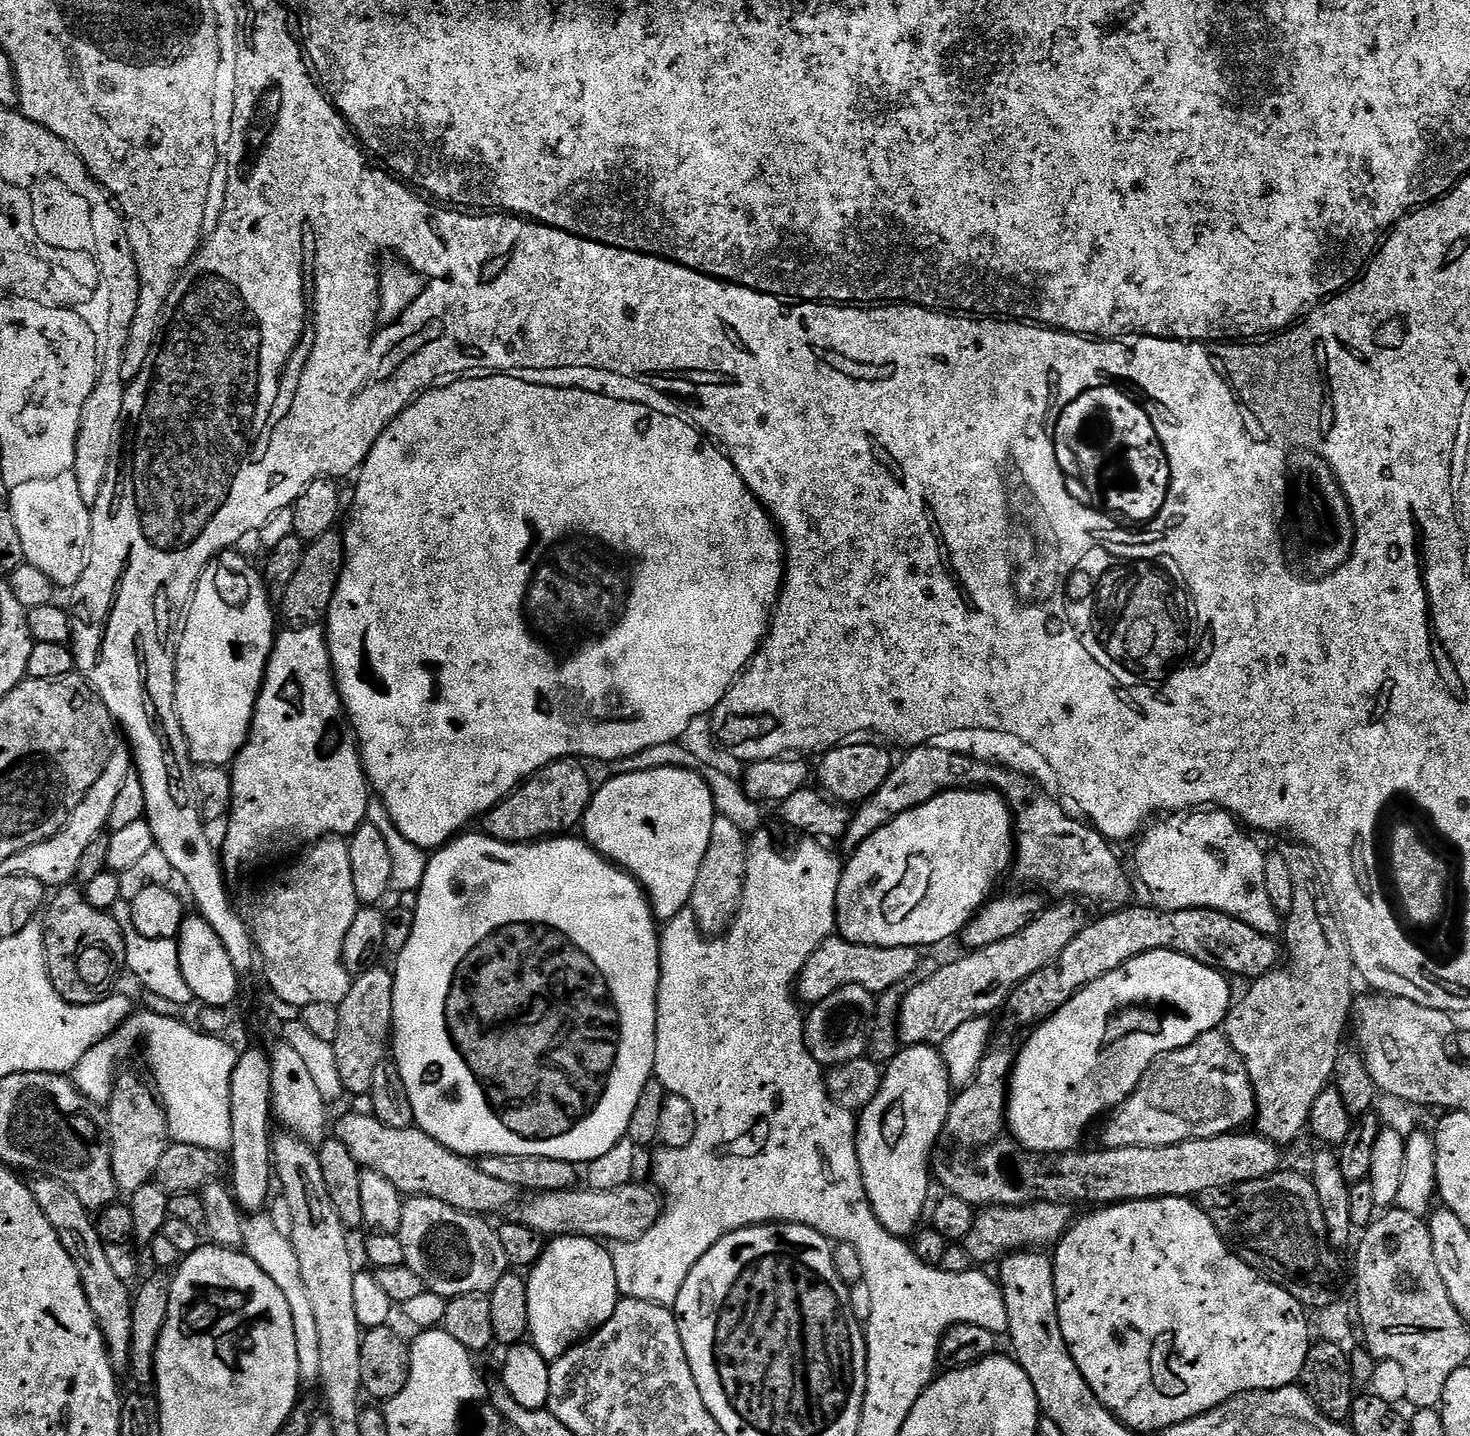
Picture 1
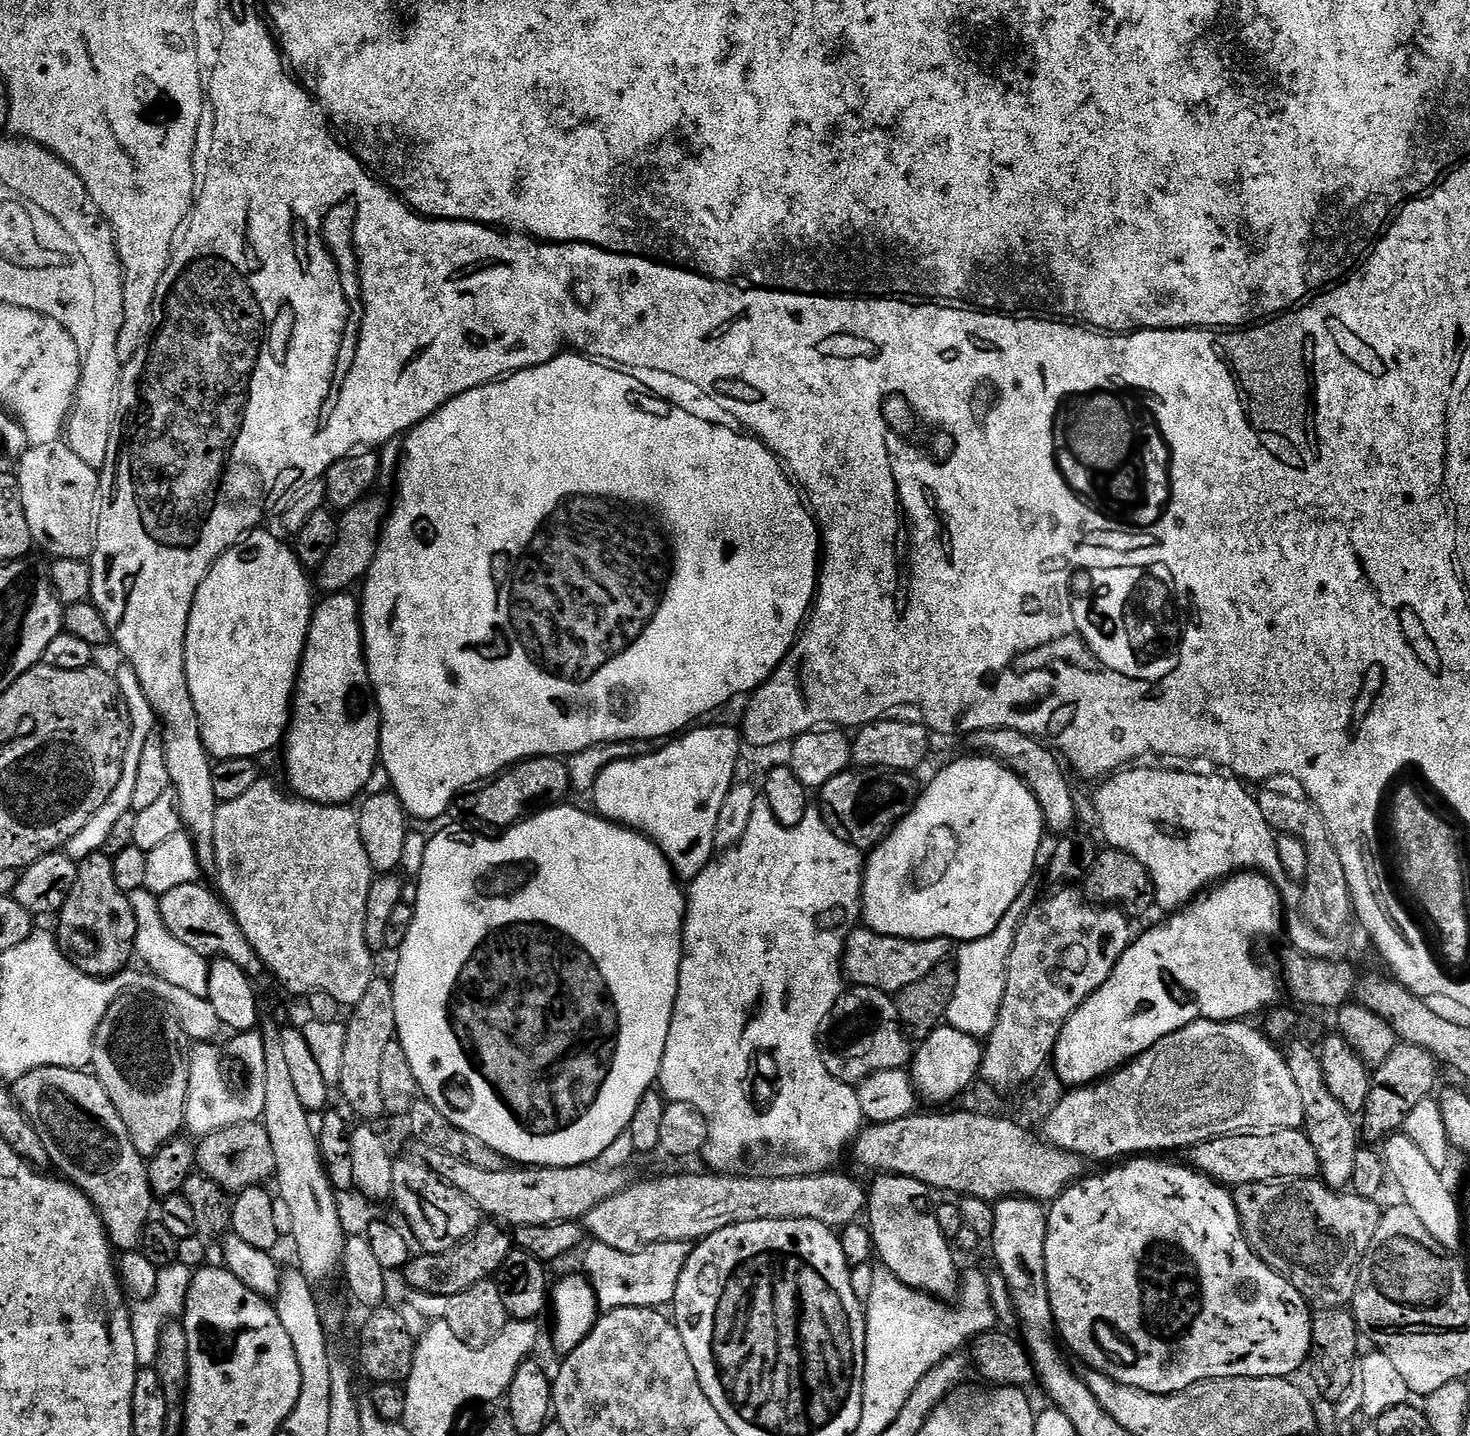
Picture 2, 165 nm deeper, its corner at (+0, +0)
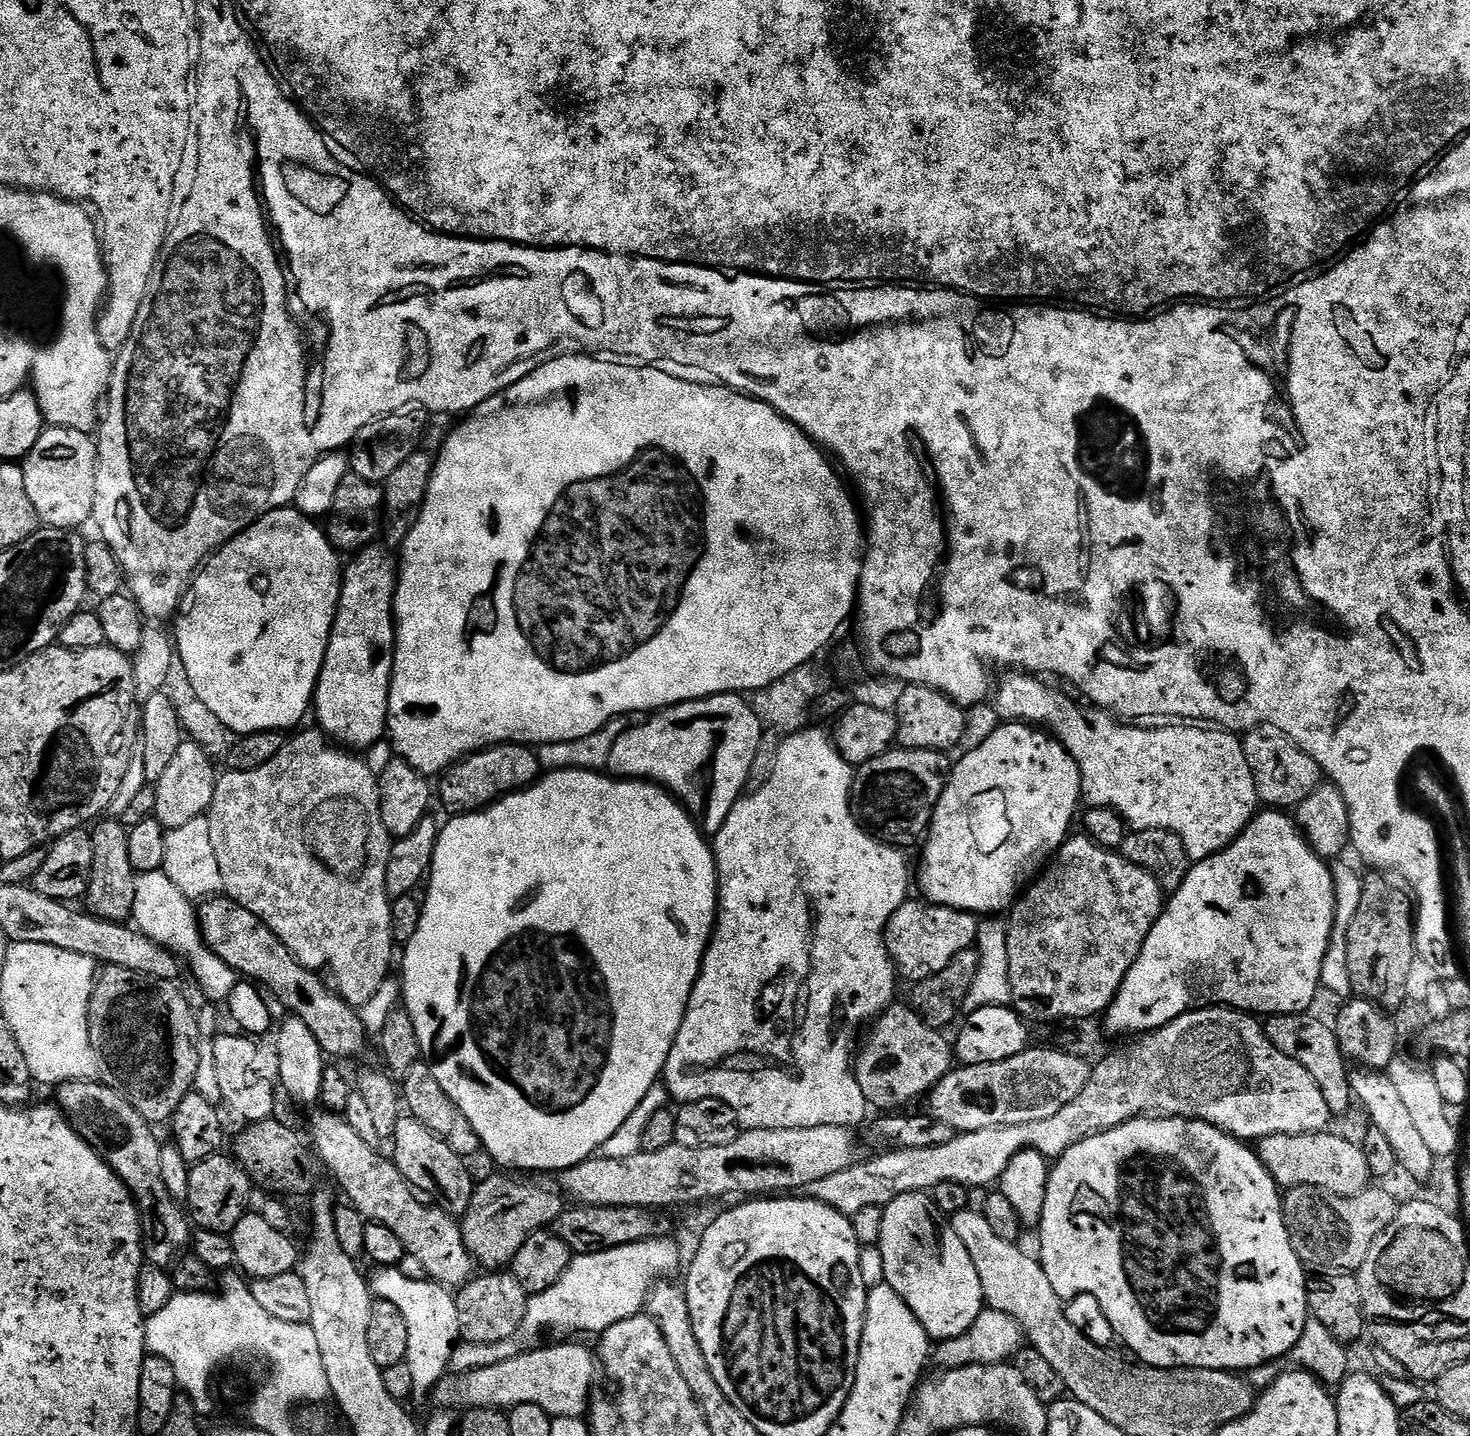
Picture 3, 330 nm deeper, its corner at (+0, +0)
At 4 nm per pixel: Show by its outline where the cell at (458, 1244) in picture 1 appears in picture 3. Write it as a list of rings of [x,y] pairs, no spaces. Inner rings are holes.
[[[410,1114],[401,1115],[398,1126],[390,1141],[390,1159],[398,1166],[398,1170],[408,1179],[408,1183],[423,1194],[435,1207],[447,1212],[449,1216],[463,1217],[472,1207],[472,1190],[474,1179],[468,1173],[465,1157],[454,1154],[434,1130],[422,1126],[418,1118]]]

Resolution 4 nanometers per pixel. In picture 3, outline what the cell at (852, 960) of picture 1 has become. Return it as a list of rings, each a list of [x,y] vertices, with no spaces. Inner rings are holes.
[[[909,898],[901,908],[894,910],[884,931],[884,941],[888,944],[890,958],[896,963],[897,973],[908,982],[919,982],[938,974],[938,970],[946,970],[962,950],[973,947],[980,933],[980,923],[971,912]]]

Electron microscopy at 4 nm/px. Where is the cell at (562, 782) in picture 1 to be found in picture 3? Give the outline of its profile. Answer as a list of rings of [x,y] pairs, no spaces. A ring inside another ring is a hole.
[[[493,744],[472,755],[457,760],[447,772],[439,777],[438,800],[444,803],[448,814],[478,812],[496,803],[512,792],[529,788],[542,775],[535,751],[527,744]]]

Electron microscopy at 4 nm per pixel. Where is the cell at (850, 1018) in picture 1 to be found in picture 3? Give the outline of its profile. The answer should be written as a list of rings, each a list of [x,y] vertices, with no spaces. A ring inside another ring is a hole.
[[[893,1003],[891,1008],[887,1008],[881,1016],[876,1017],[871,1025],[872,1033],[868,1036],[868,1041],[864,1044],[864,1049],[860,1052],[860,1057],[855,1057],[854,1071],[858,1078],[858,1086],[862,1086],[862,1094],[866,1102],[873,1109],[880,1110],[904,1110],[916,1099],[927,1097],[928,1093],[935,1088],[936,1083],[954,1067],[954,1048],[944,1037],[945,1033],[939,1028],[932,1028],[928,1025],[916,1011],[907,1003]]]

